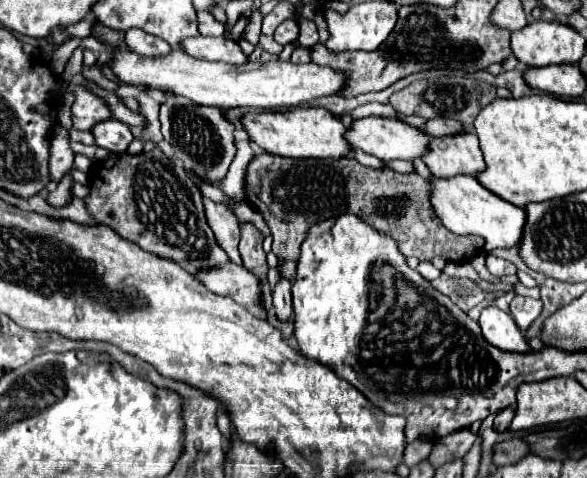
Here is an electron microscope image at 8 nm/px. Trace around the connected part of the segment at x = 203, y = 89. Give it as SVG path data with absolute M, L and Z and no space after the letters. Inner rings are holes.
M118 48L112 52L110 60L112 72L122 84L144 86L148 90L170 92L184 96L200 106L218 106L222 110L242 106L258 110L276 110L302 106L312 98L334 96L344 88L344 74L334 72L328 66L318 64L292 64L292 62L246 62L242 66L230 66L224 62L208 62L188 56L186 52L172 50L166 56L146 58L128 48Z

